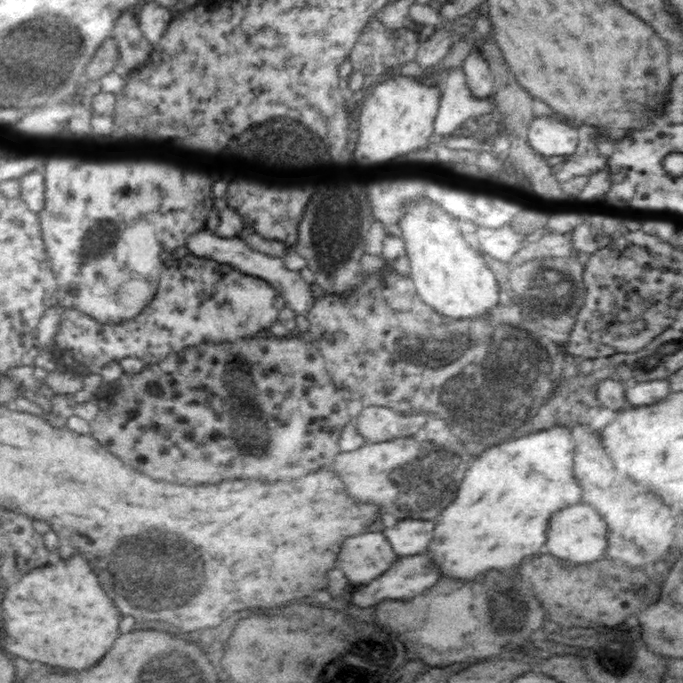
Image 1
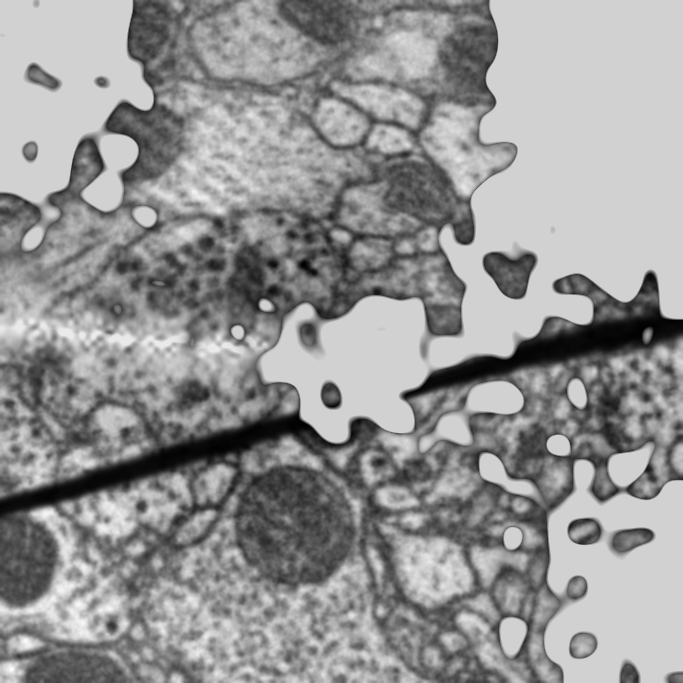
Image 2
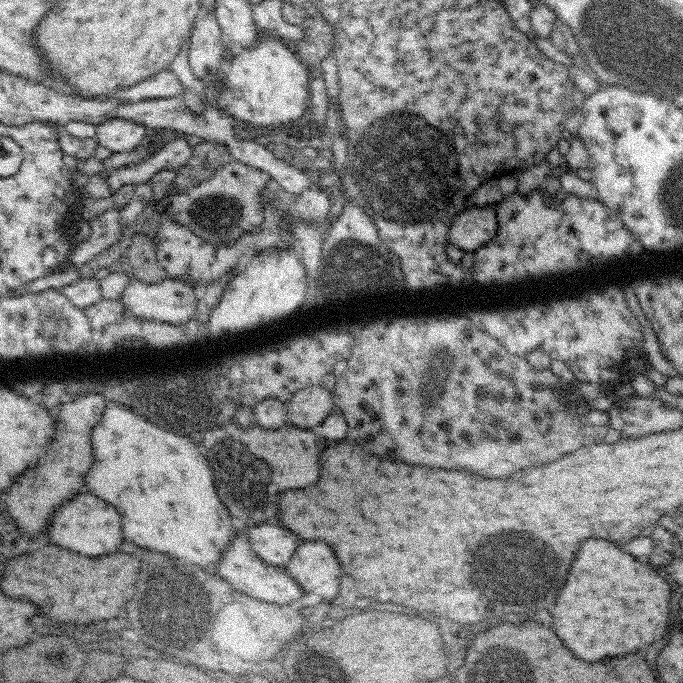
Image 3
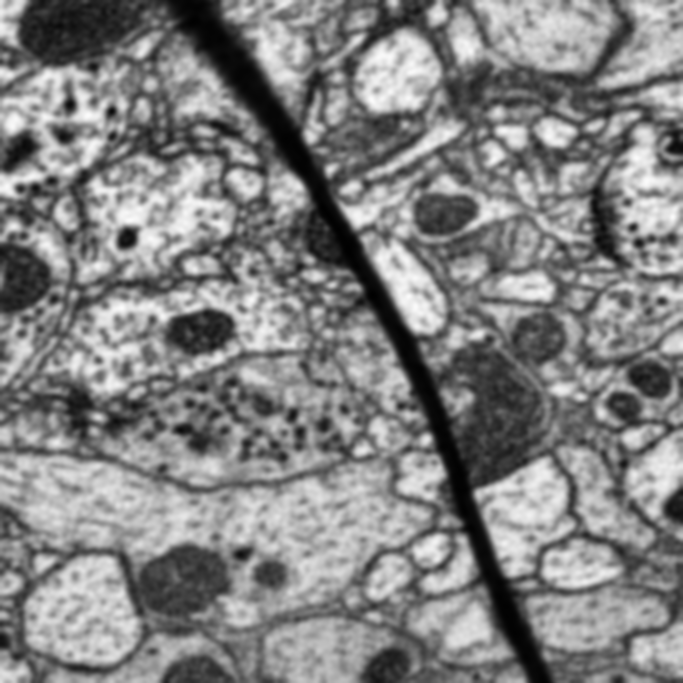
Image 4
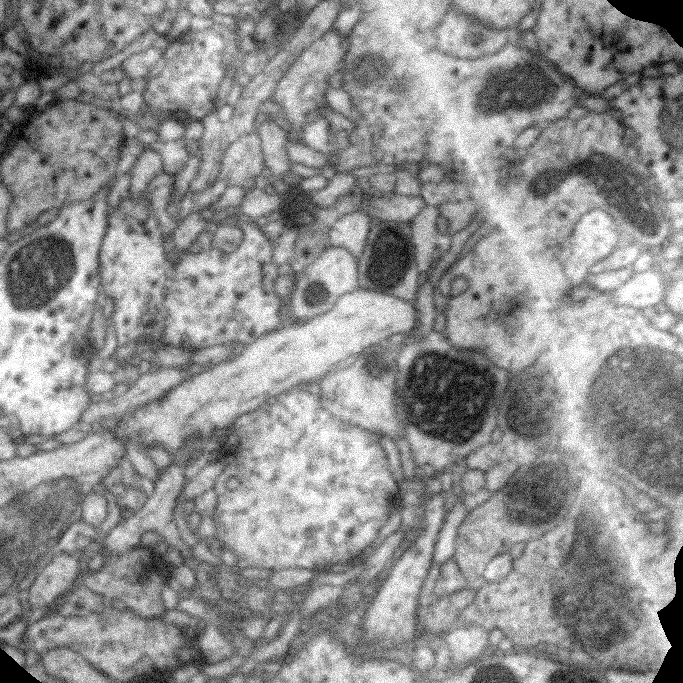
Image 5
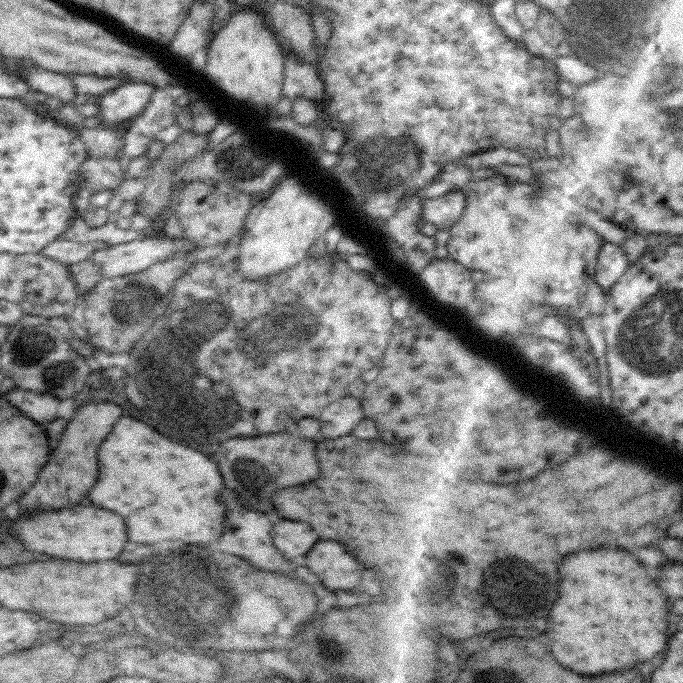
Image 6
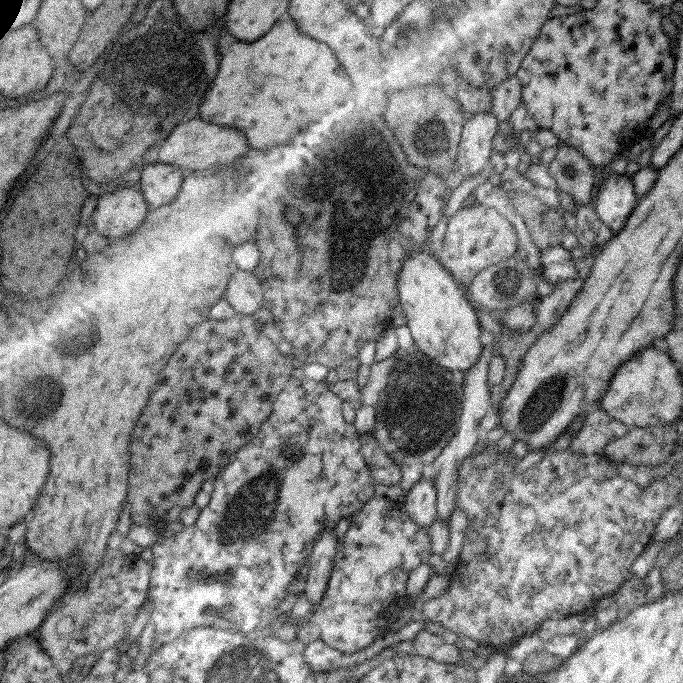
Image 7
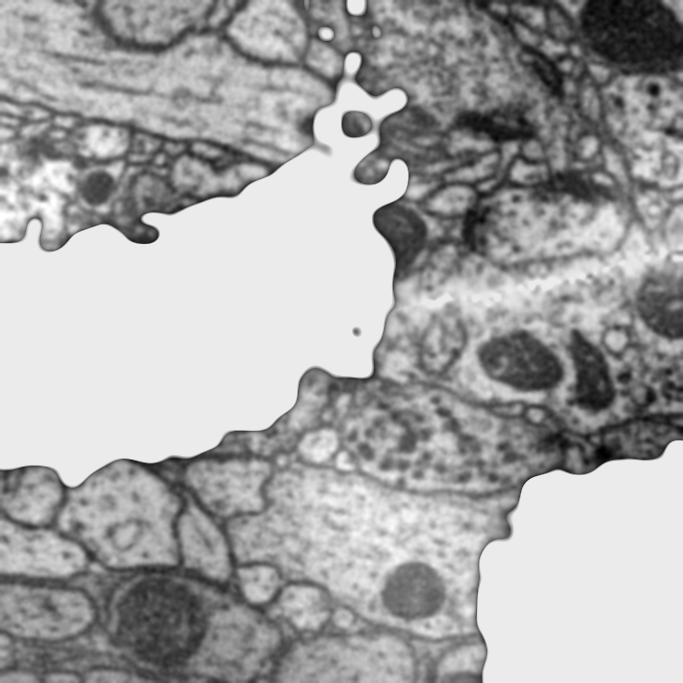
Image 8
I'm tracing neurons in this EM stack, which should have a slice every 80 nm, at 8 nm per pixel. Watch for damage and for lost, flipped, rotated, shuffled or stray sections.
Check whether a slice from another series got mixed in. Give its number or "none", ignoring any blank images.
5

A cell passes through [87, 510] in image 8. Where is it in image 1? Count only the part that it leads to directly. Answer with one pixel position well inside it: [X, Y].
[500, 511]

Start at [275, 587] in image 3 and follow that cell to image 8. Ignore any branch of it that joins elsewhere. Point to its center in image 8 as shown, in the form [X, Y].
[205, 551]

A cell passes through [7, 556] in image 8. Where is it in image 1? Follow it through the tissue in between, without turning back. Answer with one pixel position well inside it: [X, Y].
[575, 533]

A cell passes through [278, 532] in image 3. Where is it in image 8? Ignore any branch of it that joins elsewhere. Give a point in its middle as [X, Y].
[257, 583]

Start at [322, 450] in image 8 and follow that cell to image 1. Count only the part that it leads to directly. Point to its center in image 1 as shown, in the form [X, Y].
[375, 424]

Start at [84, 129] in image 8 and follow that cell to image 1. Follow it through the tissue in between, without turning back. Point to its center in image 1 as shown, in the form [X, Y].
[547, 136]

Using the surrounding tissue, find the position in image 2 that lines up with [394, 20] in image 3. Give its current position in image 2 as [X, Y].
[327, 663]

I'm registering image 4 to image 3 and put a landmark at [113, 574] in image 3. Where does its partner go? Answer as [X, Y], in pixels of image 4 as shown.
[541, 605]

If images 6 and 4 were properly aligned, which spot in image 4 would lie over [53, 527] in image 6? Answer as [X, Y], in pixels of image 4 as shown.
[620, 555]

